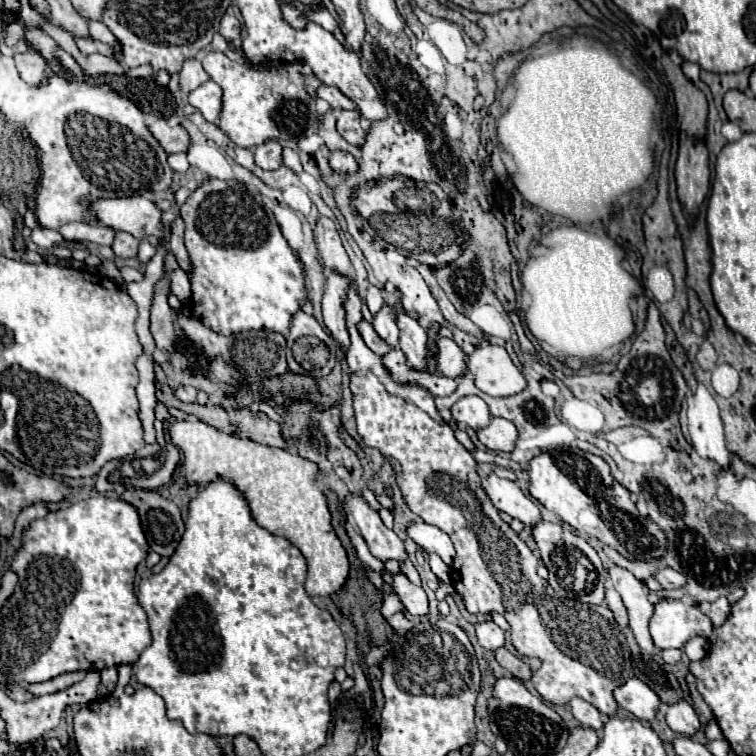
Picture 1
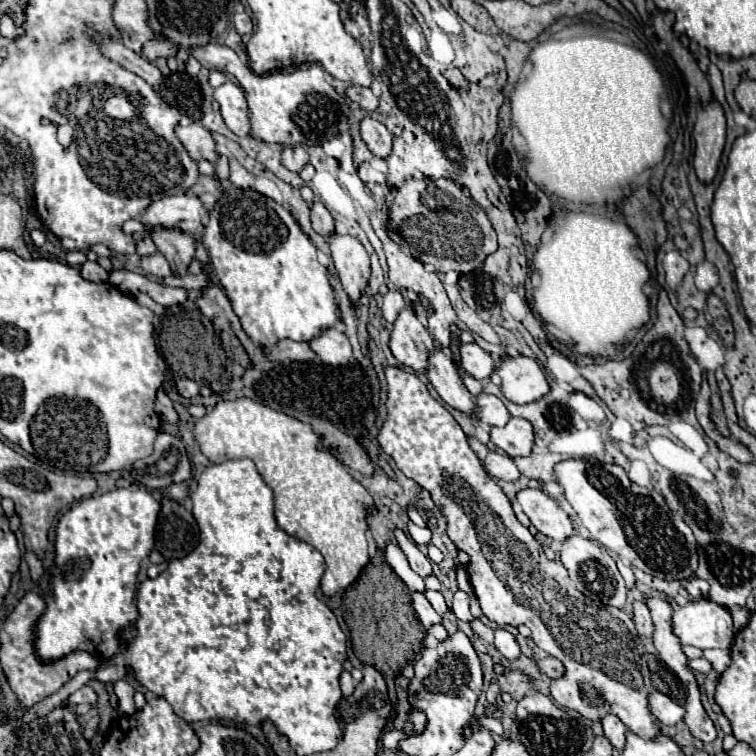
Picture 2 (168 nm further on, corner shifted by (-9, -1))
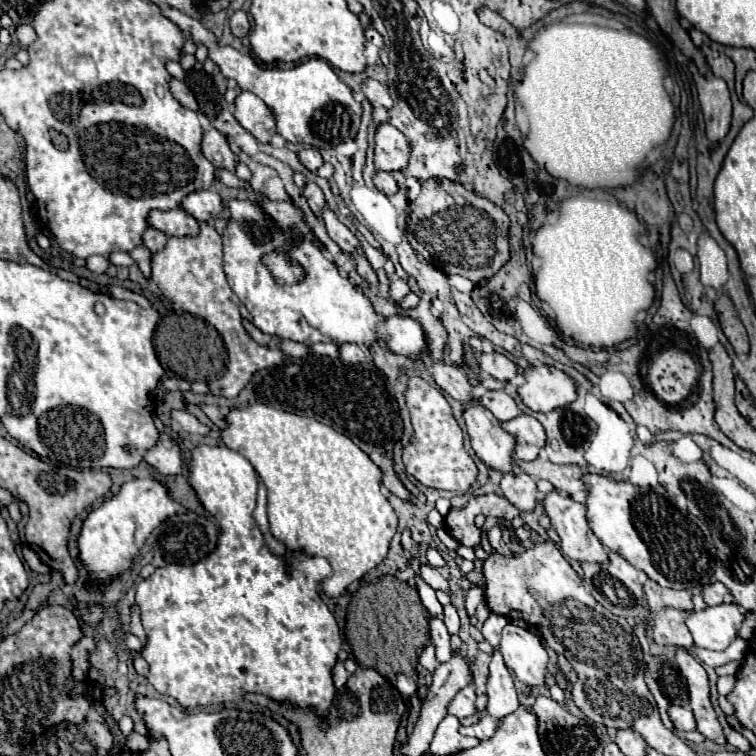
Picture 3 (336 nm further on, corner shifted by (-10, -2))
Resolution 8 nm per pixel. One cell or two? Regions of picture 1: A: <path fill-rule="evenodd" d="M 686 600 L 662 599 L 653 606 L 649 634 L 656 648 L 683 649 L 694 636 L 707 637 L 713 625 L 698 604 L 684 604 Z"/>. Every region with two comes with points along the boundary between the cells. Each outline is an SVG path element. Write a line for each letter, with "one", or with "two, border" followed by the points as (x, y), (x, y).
A: one

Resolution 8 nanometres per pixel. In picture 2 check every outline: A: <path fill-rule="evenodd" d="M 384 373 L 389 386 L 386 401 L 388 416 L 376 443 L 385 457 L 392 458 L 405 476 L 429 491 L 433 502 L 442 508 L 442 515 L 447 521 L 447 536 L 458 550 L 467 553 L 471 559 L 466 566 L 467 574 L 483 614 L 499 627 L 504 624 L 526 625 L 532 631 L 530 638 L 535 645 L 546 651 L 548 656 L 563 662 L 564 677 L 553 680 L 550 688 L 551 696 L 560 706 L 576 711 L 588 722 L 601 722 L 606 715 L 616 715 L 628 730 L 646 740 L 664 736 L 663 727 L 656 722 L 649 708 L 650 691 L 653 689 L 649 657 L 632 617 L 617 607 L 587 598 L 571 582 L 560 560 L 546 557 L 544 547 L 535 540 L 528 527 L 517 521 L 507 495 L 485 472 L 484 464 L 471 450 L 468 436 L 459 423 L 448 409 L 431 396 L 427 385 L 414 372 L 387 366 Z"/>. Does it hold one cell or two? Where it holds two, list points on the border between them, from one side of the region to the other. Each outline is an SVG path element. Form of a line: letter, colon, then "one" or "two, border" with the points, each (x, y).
A: one

